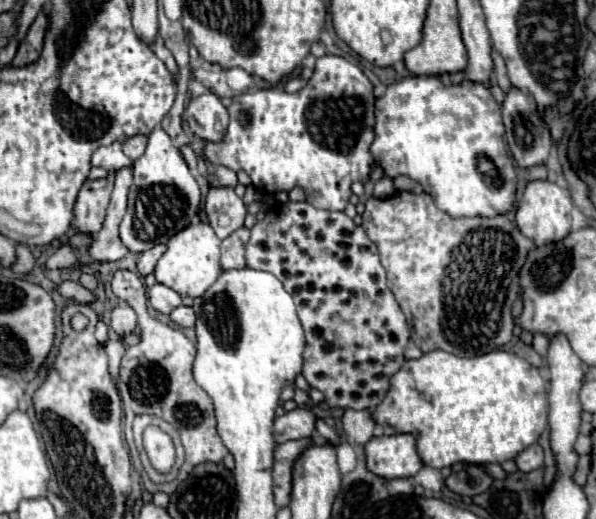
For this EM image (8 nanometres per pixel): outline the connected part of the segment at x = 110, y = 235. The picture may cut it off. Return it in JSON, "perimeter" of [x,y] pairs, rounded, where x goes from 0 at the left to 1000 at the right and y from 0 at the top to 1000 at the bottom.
{"perimeter":[[[221,324],[195,328],[195,355],[191,355],[191,370],[185,382],[174,435],[158,455],[158,466],[151,470],[151,482],[148,482],[151,493],[164,505],[201,501],[215,489],[215,478],[201,462],[198,439],[201,439],[205,416],[211,408],[211,385],[215,385],[218,358],[221,358]]]}

